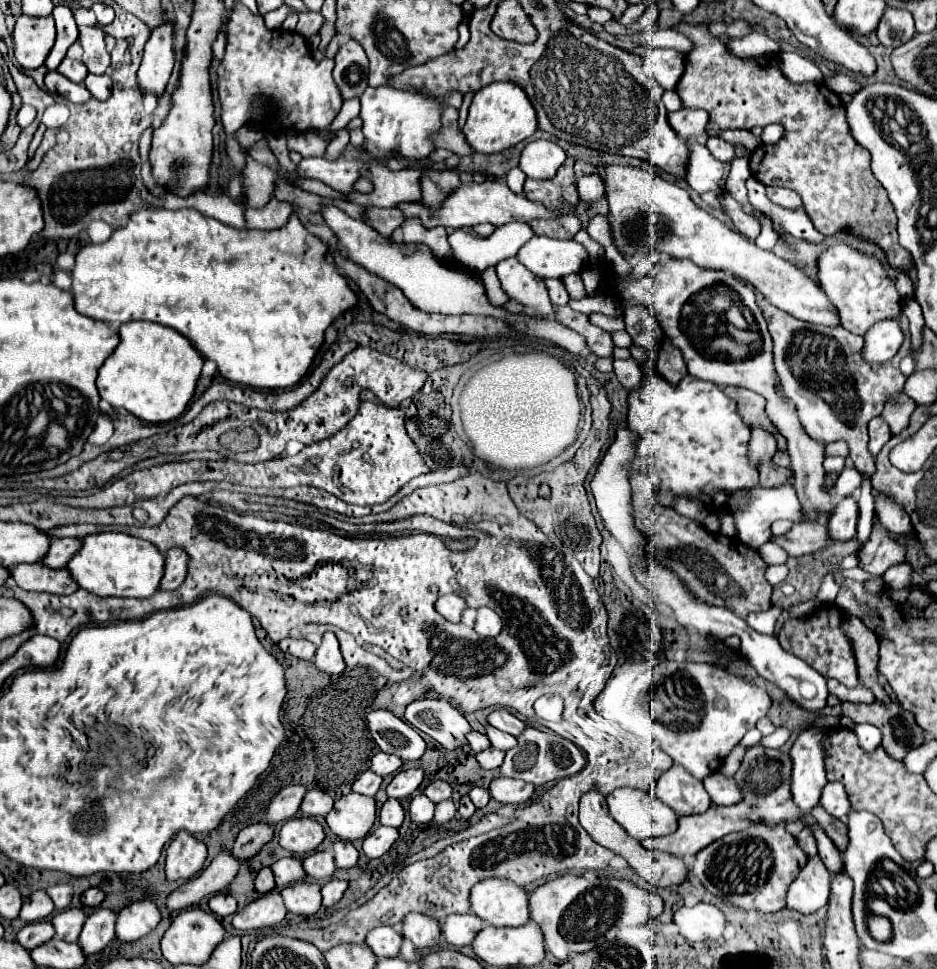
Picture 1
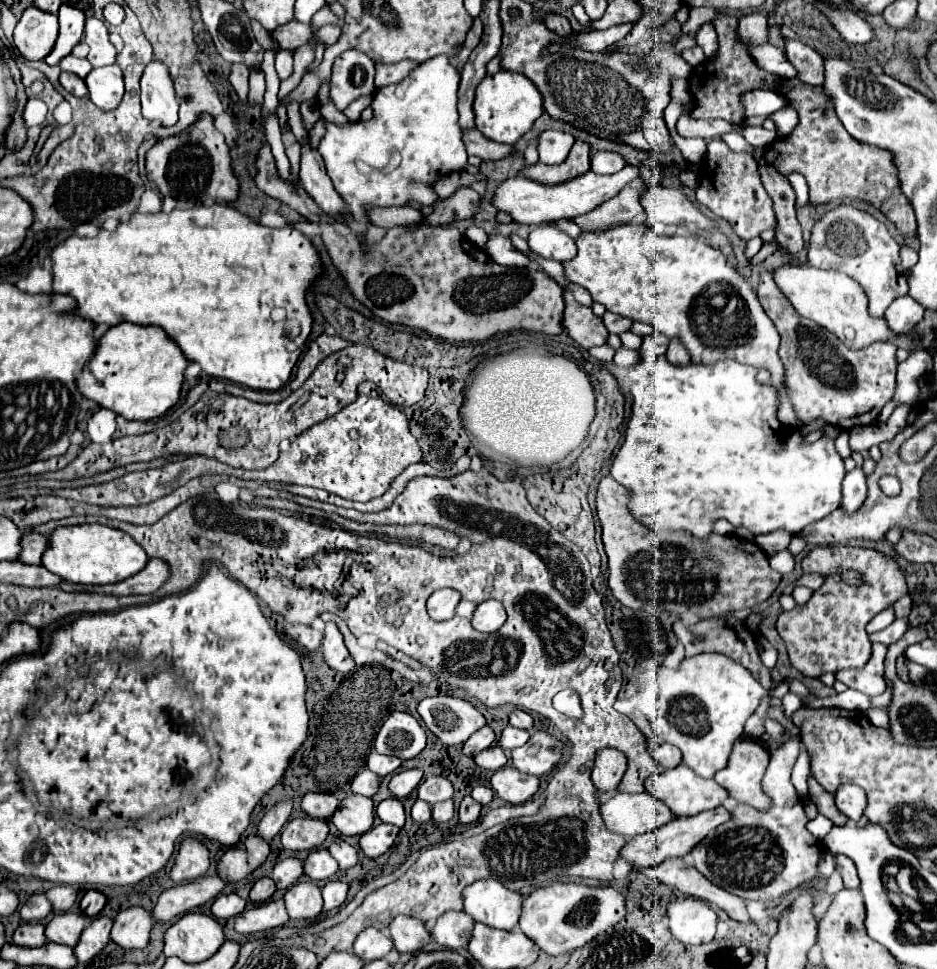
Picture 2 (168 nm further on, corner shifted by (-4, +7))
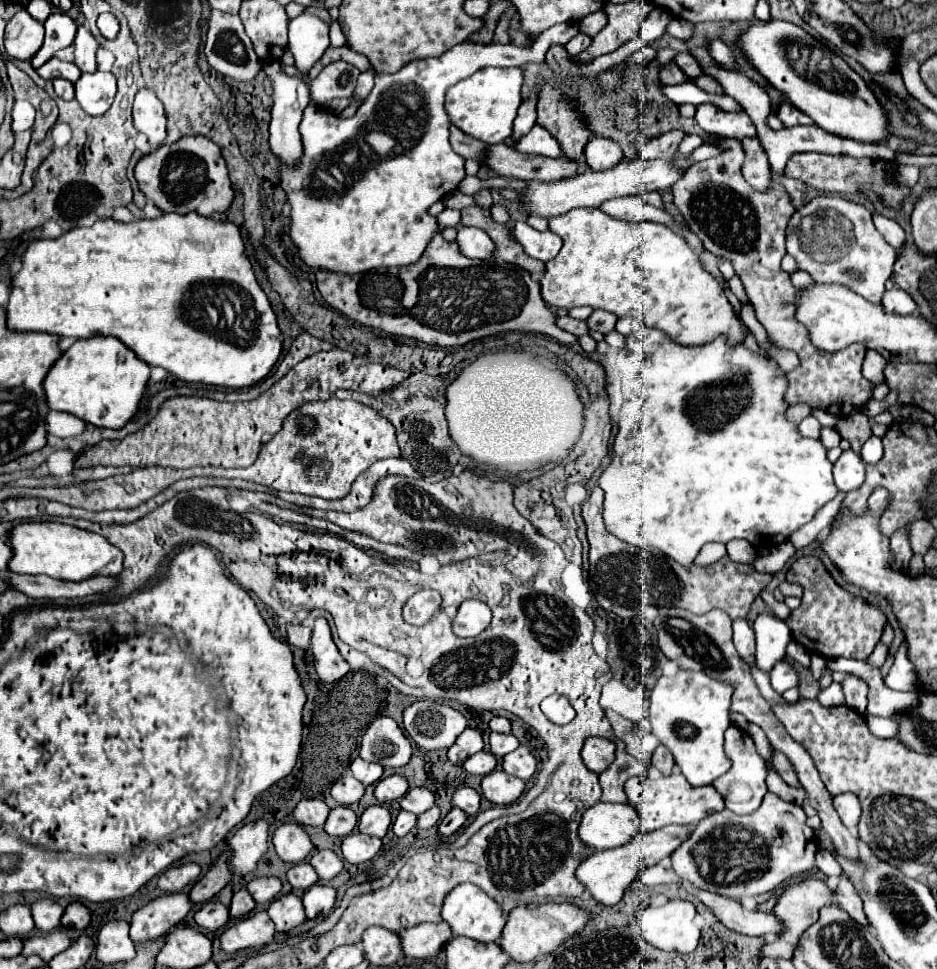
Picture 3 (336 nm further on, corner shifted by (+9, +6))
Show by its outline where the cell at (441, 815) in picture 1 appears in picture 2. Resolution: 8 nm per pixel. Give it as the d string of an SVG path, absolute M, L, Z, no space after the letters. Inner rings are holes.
M444 800L444 802L434 804L434 808L432 808L432 818L434 818L436 822L448 822L452 816L454 816L454 802L452 802L452 800Z

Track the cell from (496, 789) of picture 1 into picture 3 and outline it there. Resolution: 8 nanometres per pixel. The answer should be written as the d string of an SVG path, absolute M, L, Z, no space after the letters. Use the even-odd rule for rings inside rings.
M493 771L491 775L483 777L481 783L483 795L495 805L509 805L517 801L519 795L523 793L523 787L525 787L523 779L505 775L503 771Z

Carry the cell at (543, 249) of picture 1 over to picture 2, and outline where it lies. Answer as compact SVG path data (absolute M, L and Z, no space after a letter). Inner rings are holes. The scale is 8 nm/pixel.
M540 226L530 232L528 246L534 254L546 258L546 260L558 260L566 262L576 256L576 242L556 226Z

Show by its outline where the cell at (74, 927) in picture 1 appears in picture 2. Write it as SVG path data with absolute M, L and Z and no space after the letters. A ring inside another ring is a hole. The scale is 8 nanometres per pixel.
M56 912L50 922L46 924L46 938L56 944L76 946L78 938L86 926L86 920L82 914L76 912Z

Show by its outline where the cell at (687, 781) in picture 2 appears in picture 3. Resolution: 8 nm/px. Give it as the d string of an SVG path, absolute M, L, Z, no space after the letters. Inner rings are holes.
M671 773L669 777L659 779L633 777L625 783L625 793L641 817L641 833L655 831L665 825L697 825L709 813L723 809L723 797L715 787L693 787L681 773Z

